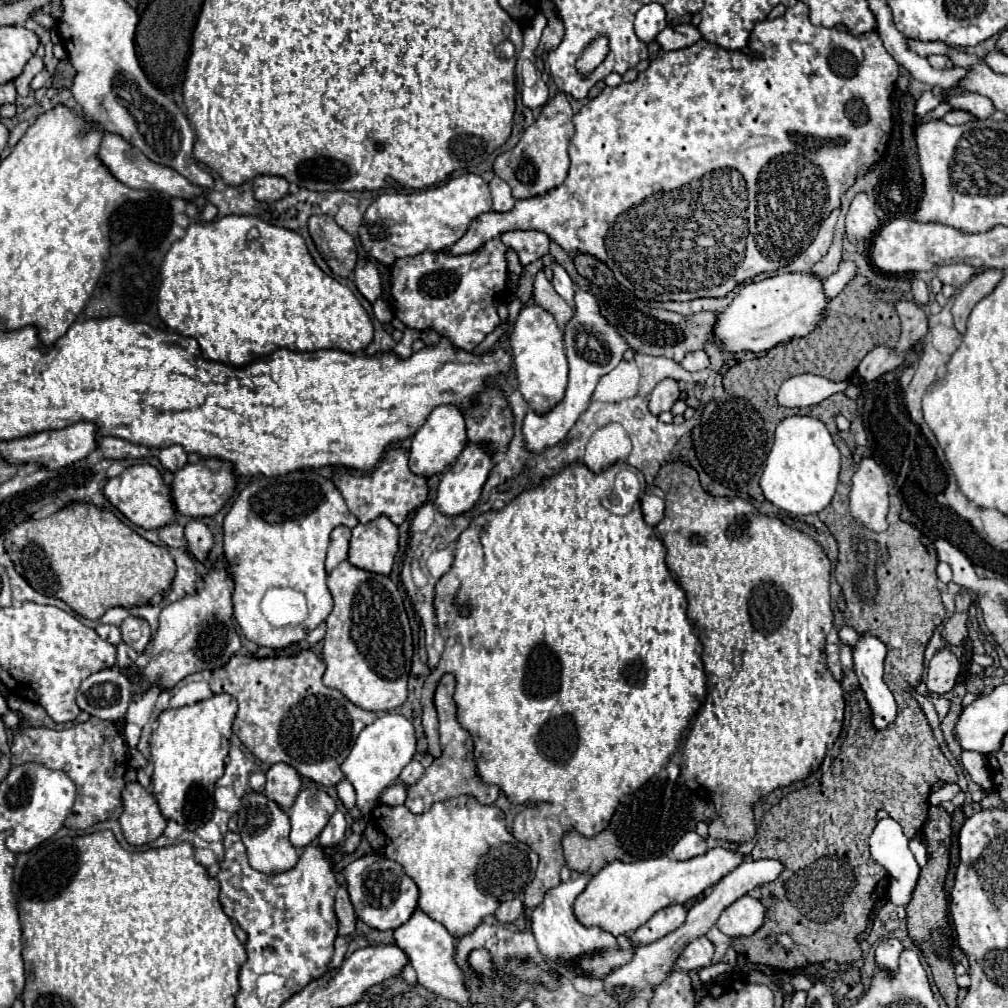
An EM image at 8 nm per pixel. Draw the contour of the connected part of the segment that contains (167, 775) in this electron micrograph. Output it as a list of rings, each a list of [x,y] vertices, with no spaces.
[[[215,694],[197,704],[171,708],[171,710],[165,710],[159,714],[159,720],[157,720],[159,726],[151,736],[151,760],[155,766],[153,794],[161,808],[161,814],[175,822],[187,822],[187,824],[181,824],[187,830],[195,830],[195,828],[203,826],[213,816],[213,810],[215,810],[213,790],[215,790],[215,782],[223,776],[235,712],[237,712],[237,700],[233,696]]]

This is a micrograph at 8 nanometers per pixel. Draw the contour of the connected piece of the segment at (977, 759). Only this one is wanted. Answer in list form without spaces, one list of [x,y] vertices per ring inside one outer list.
[[[963,752],[961,754],[963,766],[969,772],[969,776],[973,778],[973,782],[977,782],[981,788],[991,788],[991,772],[989,772],[989,764],[987,758],[983,754],[977,752]]]

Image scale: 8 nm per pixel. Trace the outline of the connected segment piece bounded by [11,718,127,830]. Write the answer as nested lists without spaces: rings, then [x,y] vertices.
[[[89,718],[83,724],[75,724],[63,730],[49,730],[41,726],[31,726],[19,722],[19,728],[11,744],[11,764],[43,764],[45,768],[55,768],[67,772],[77,788],[77,798],[71,814],[65,820],[65,828],[85,830],[97,822],[119,818],[123,812],[121,792],[125,788],[125,770],[127,770],[127,740],[125,740],[125,722],[111,722]]]

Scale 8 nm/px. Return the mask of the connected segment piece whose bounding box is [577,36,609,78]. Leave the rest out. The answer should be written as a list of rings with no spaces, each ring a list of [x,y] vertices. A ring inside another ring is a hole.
[[[601,36],[592,41],[583,51],[577,60],[577,72],[587,78],[603,60],[609,52],[609,41],[605,36]]]

